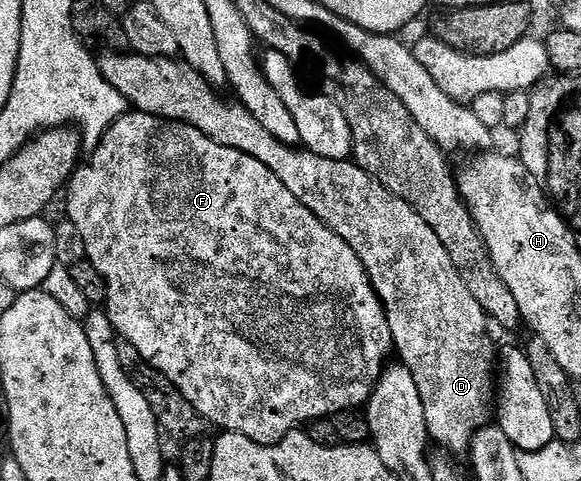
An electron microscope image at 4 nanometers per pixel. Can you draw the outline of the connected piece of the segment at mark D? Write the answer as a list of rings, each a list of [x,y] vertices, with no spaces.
[[[106,52],[98,58],[98,67],[104,80],[108,80],[108,84],[112,84],[112,88],[116,88],[116,92],[120,92],[135,111],[183,122],[204,132],[204,136],[208,136],[208,140],[216,140],[216,144],[236,148],[260,160],[260,164],[280,176],[280,184],[284,184],[284,188],[288,188],[304,208],[312,211],[320,221],[328,224],[328,228],[332,228],[332,232],[336,232],[336,236],[340,236],[340,240],[349,244],[352,252],[360,256],[360,264],[364,264],[370,283],[386,310],[388,326],[394,337],[394,350],[402,357],[399,358],[401,365],[410,369],[416,388],[420,388],[424,420],[431,439],[437,445],[439,442],[446,449],[443,451],[451,455],[465,455],[474,435],[491,425],[496,414],[496,346],[494,350],[490,330],[486,327],[487,311],[462,279],[463,271],[452,264],[447,243],[442,243],[445,242],[443,235],[437,234],[411,203],[384,189],[372,175],[361,170],[357,162],[328,160],[324,156],[316,156],[311,150],[284,145],[237,101],[222,103],[218,95],[221,93],[210,86],[200,72],[181,60],[149,58],[133,52]]]

